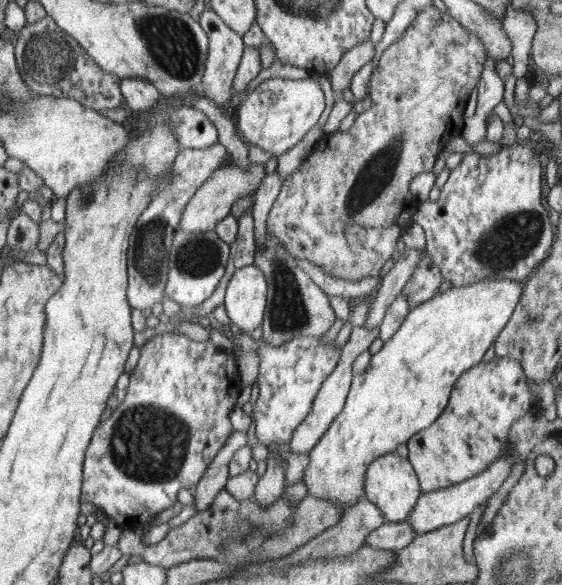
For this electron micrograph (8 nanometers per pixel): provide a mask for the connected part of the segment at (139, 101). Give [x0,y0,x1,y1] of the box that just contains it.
[120,78,159,112]

